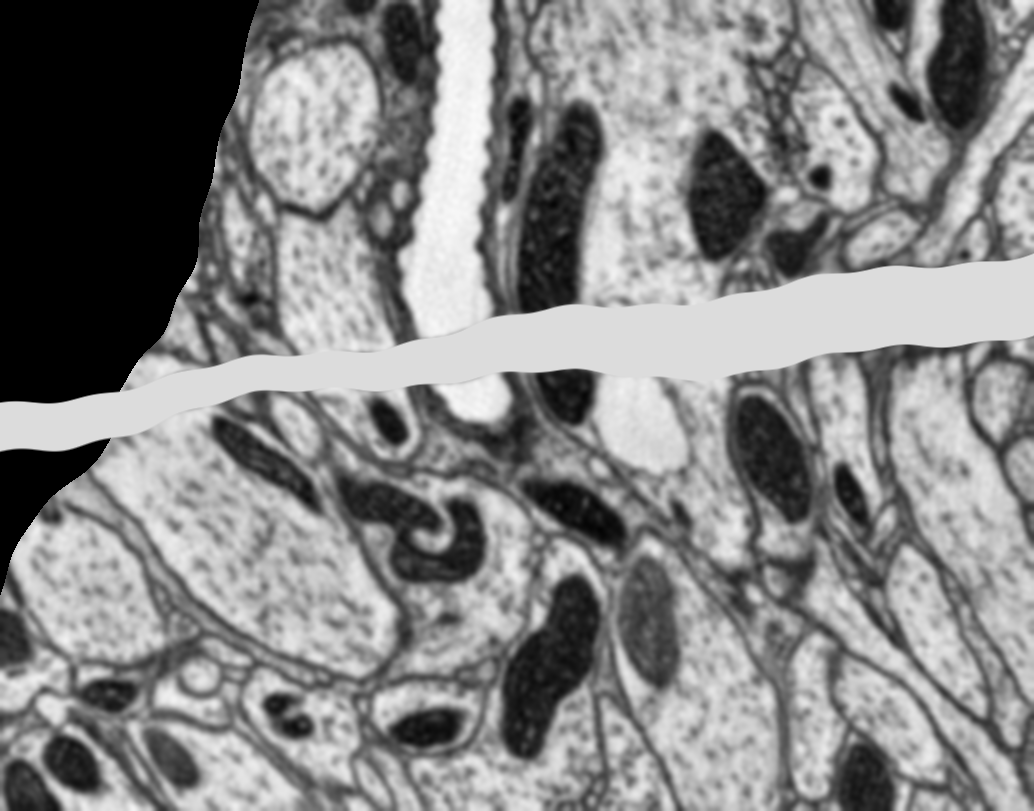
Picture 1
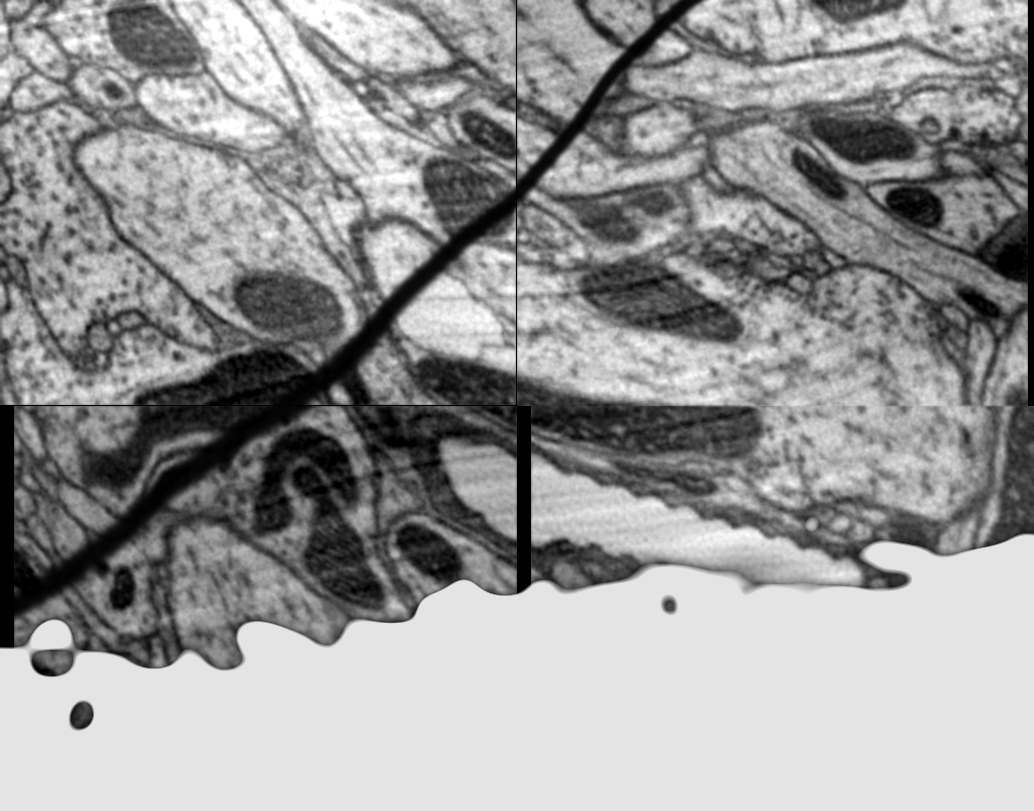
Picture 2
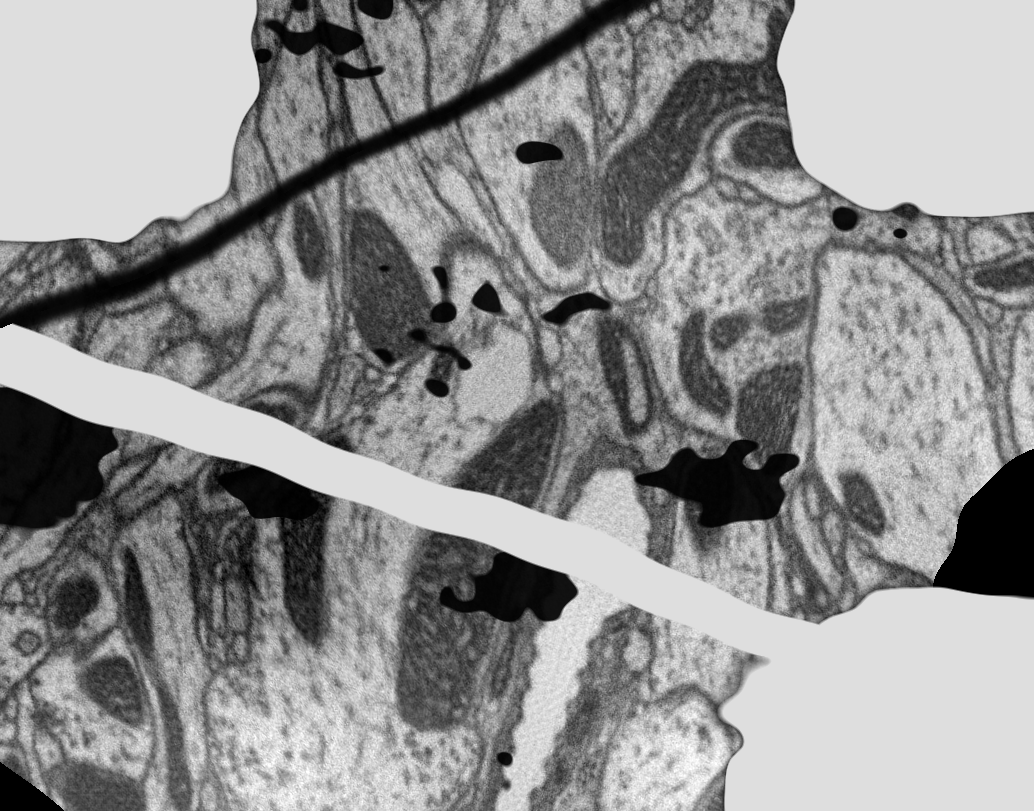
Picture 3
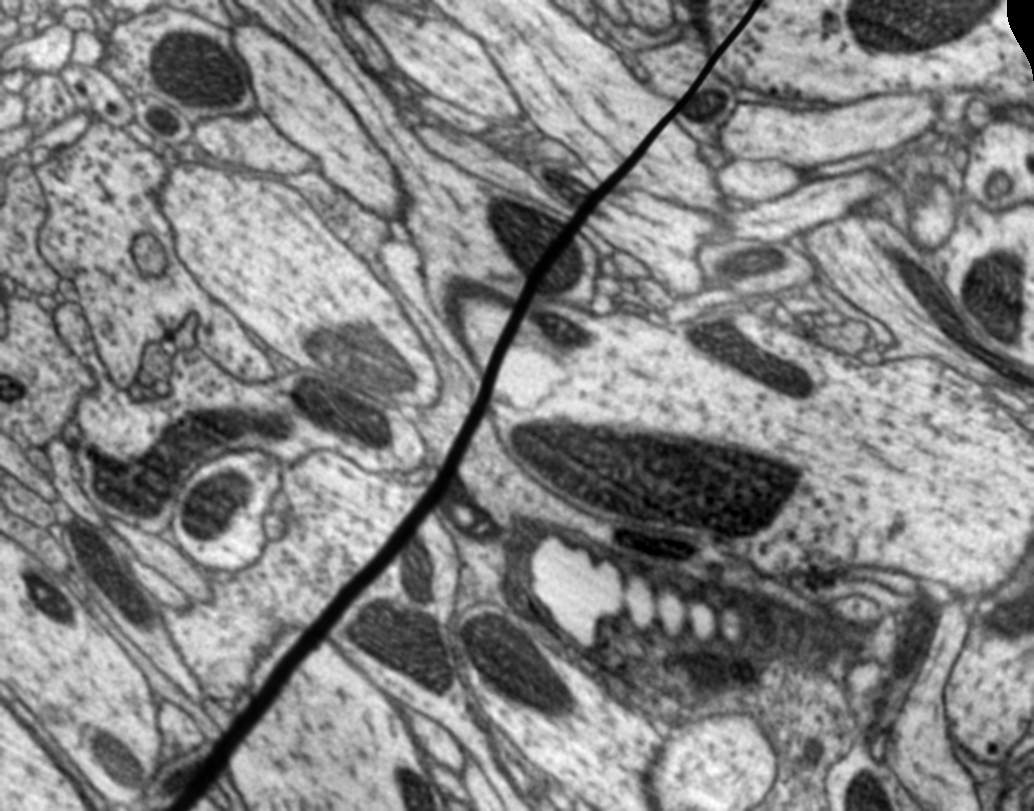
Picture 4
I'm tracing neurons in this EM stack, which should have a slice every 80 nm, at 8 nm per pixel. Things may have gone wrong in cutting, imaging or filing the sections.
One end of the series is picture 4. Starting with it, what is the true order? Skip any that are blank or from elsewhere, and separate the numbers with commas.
4, 3, 2, 1

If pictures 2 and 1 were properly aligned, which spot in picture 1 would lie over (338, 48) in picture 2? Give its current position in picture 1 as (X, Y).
(900, 620)

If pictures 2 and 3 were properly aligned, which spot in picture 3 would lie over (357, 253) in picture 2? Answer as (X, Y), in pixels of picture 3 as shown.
(486, 224)

